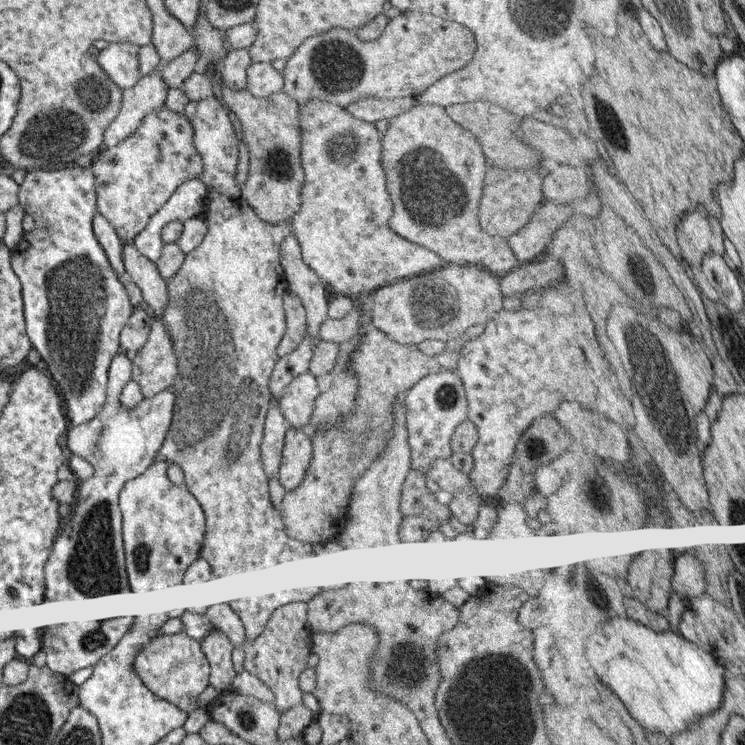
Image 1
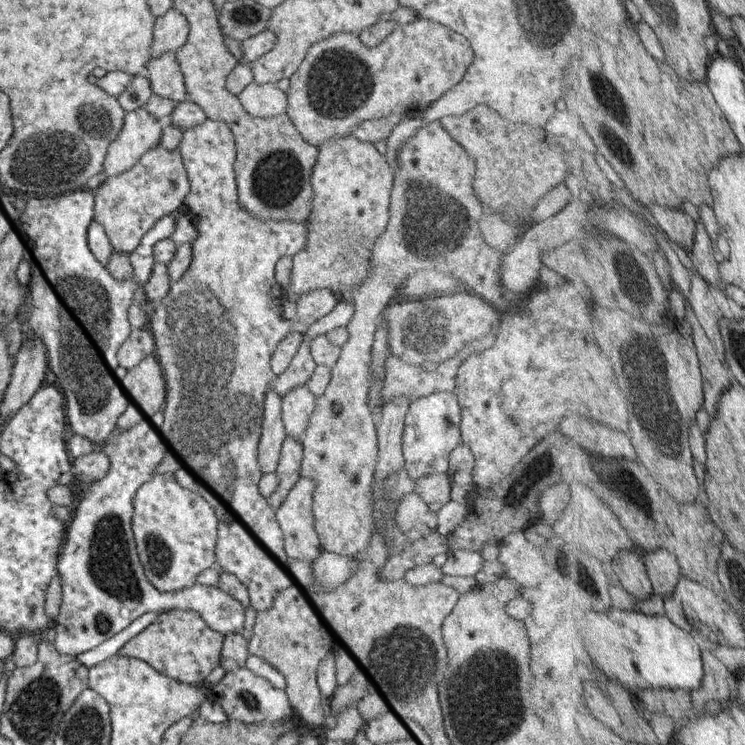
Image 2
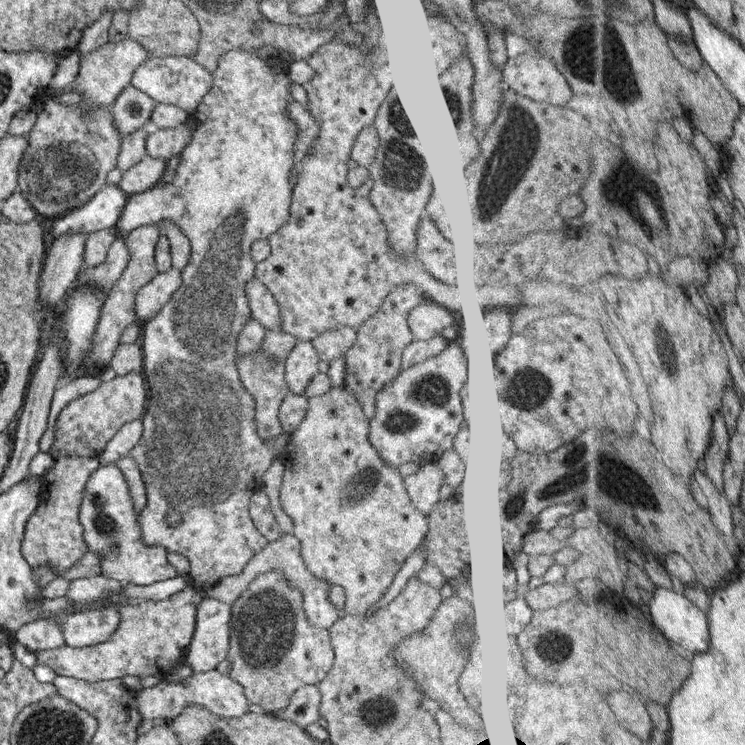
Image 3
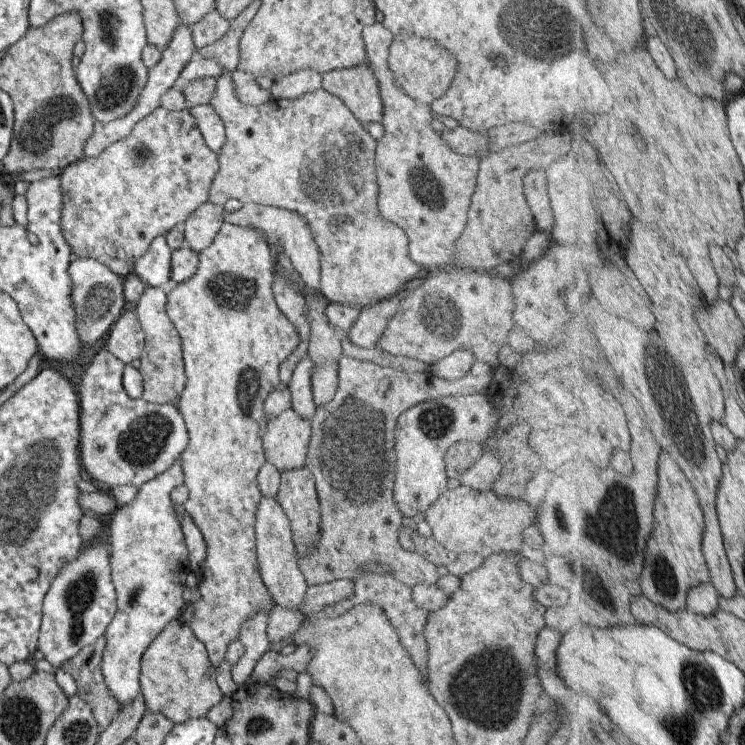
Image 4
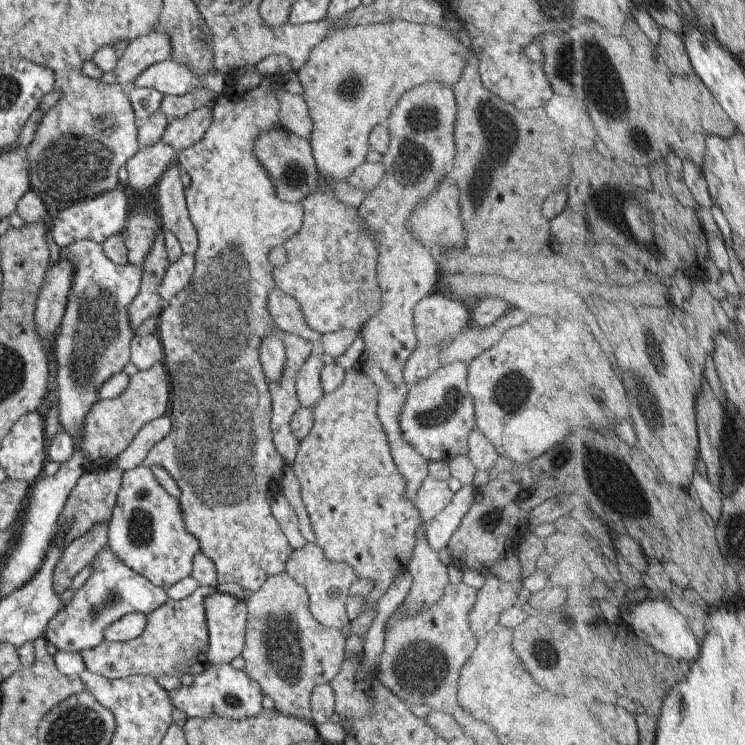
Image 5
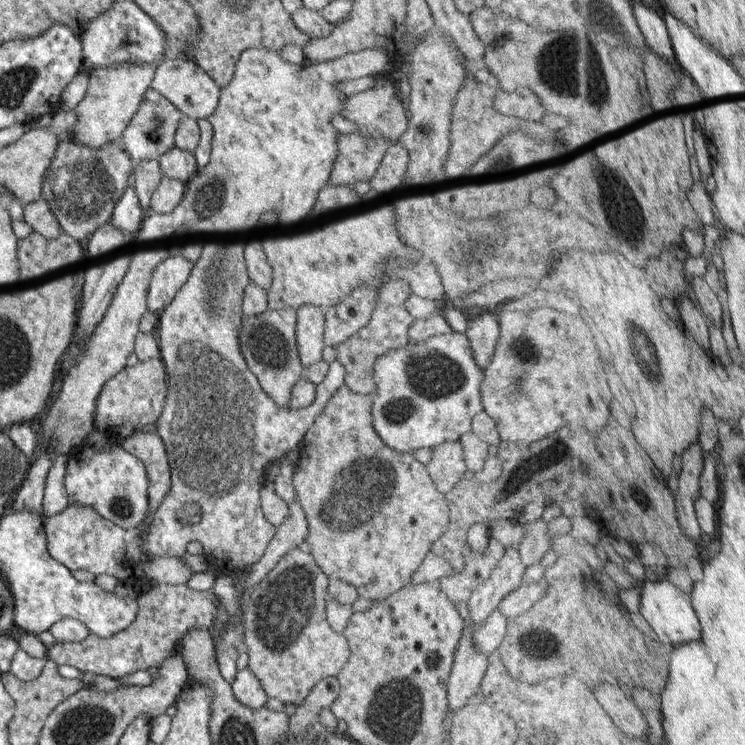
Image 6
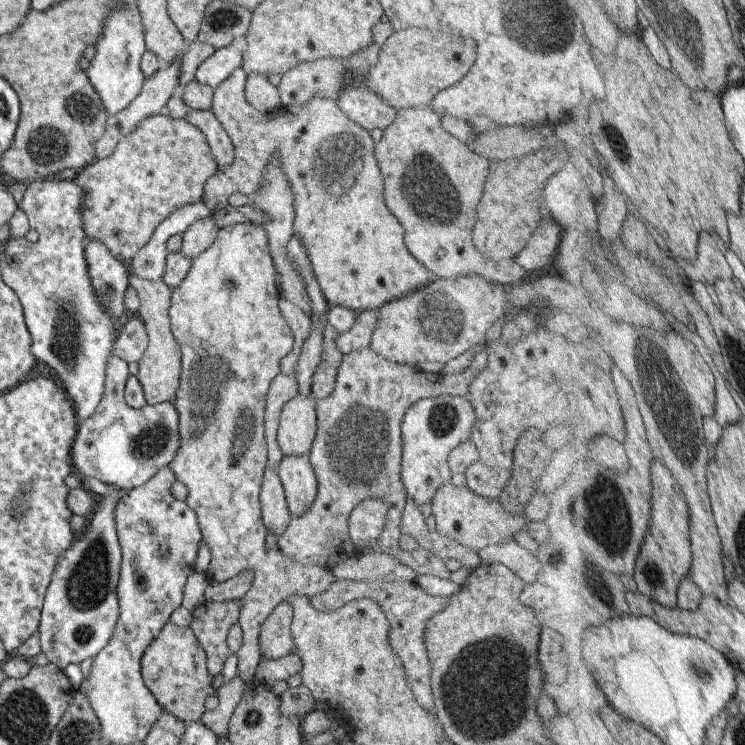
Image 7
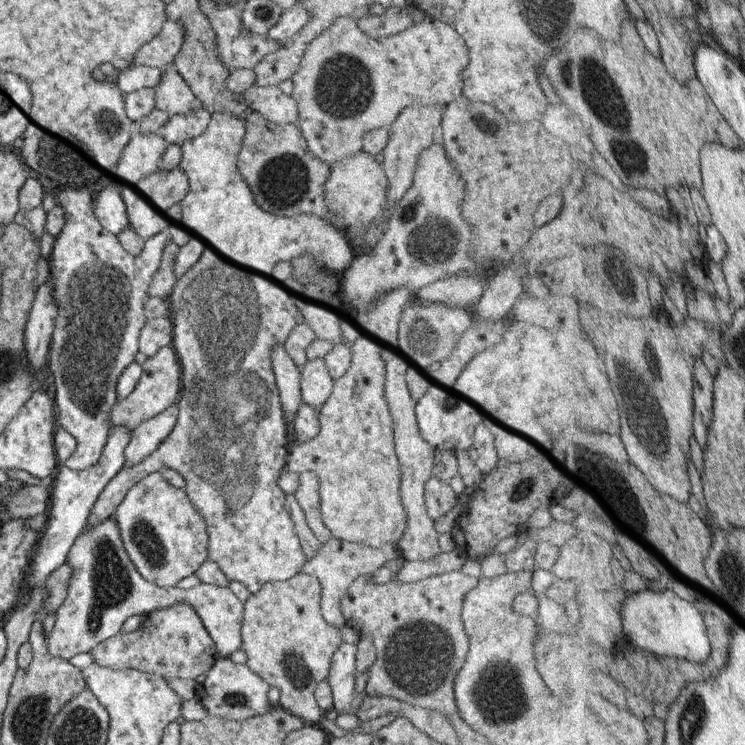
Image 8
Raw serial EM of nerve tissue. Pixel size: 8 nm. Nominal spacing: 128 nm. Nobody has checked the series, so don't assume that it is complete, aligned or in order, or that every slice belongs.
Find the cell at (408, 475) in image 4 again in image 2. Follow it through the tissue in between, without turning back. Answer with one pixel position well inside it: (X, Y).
(432, 428)

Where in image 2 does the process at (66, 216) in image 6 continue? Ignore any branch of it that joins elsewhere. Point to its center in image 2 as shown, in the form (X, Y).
(84, 9)

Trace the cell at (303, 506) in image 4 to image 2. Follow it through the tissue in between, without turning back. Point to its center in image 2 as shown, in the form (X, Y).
(290, 465)

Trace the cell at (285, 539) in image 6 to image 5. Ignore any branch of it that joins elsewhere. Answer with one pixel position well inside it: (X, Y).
(328, 583)

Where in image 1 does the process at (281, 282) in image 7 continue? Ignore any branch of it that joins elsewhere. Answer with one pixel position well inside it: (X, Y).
(270, 124)

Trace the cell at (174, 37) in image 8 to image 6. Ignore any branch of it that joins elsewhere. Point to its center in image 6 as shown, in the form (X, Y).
(114, 95)

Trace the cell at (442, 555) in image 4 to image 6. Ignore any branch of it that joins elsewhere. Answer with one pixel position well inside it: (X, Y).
(448, 465)

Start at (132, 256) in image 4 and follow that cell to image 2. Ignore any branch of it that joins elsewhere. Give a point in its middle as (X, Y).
(127, 206)

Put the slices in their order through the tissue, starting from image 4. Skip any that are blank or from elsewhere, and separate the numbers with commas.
4, 7, 1, 2, 8, 5, 3, 6

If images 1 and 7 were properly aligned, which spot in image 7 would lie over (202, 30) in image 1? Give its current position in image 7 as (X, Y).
(204, 46)

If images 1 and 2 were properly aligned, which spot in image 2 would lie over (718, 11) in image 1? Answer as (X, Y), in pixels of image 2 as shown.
(718, 27)

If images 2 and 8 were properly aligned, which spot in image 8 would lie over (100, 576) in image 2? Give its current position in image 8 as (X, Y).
(92, 580)

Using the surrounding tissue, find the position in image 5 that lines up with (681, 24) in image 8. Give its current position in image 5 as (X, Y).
(683, 21)

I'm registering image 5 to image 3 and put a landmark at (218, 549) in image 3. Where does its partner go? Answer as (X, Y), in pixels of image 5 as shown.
(238, 546)

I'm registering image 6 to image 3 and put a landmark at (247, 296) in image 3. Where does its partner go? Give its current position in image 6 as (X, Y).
(252, 272)

